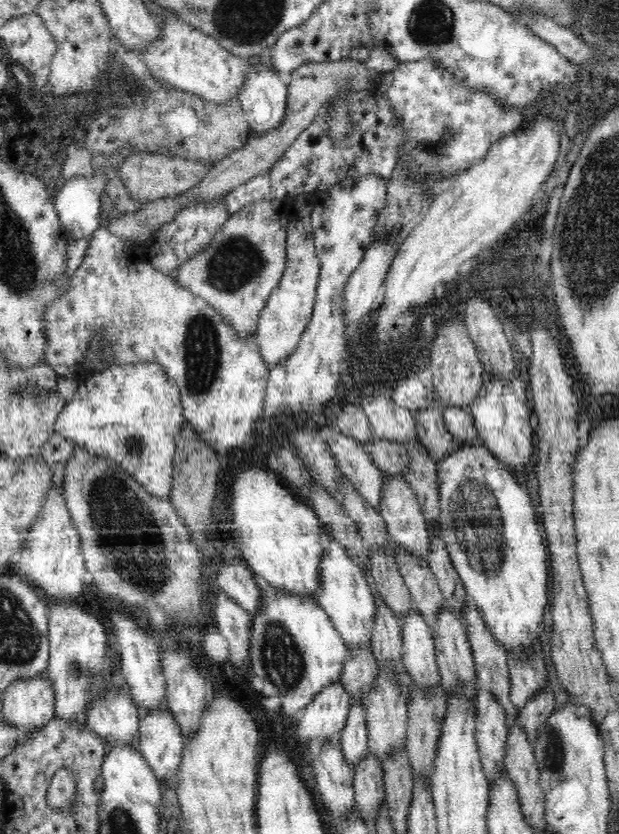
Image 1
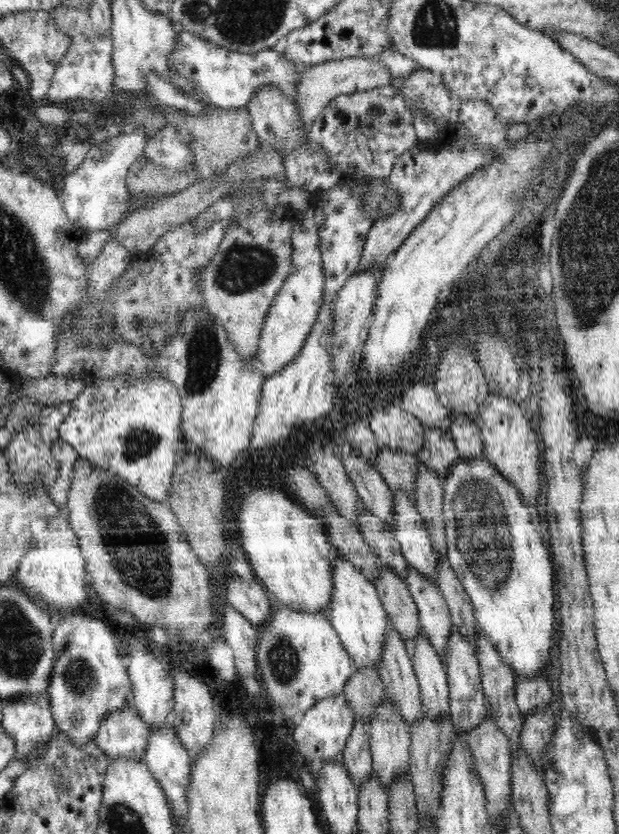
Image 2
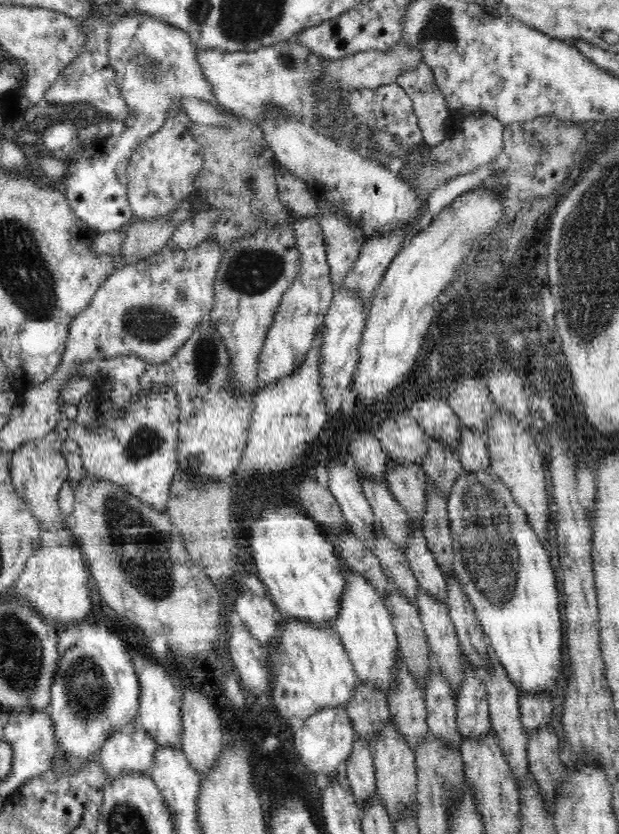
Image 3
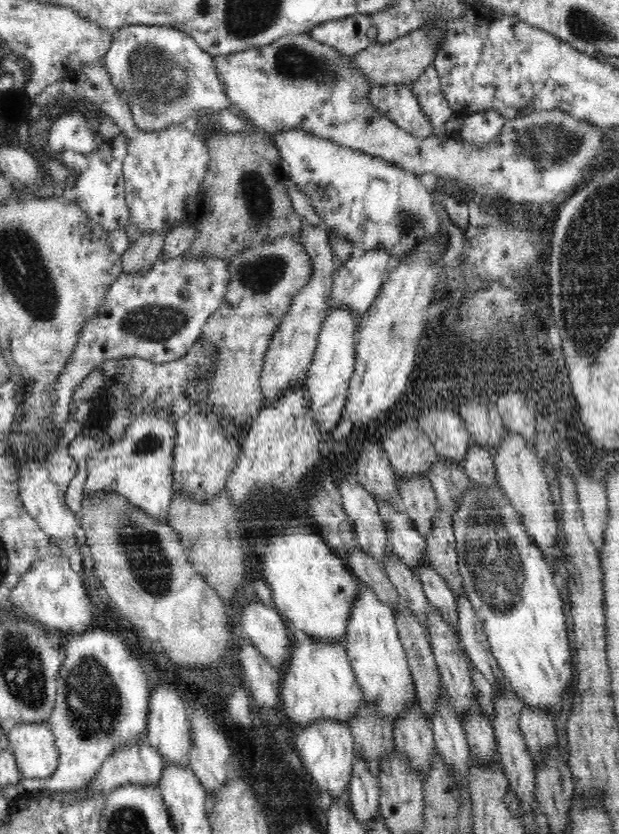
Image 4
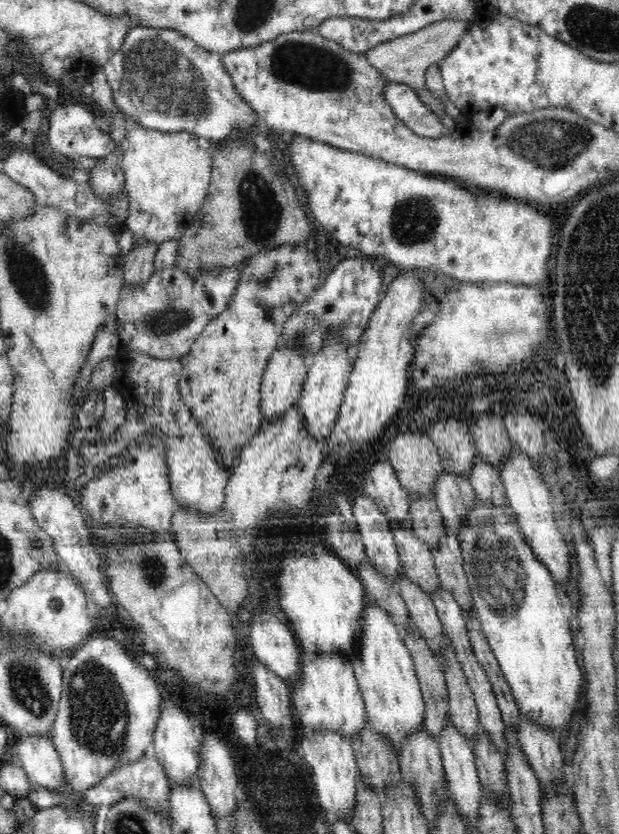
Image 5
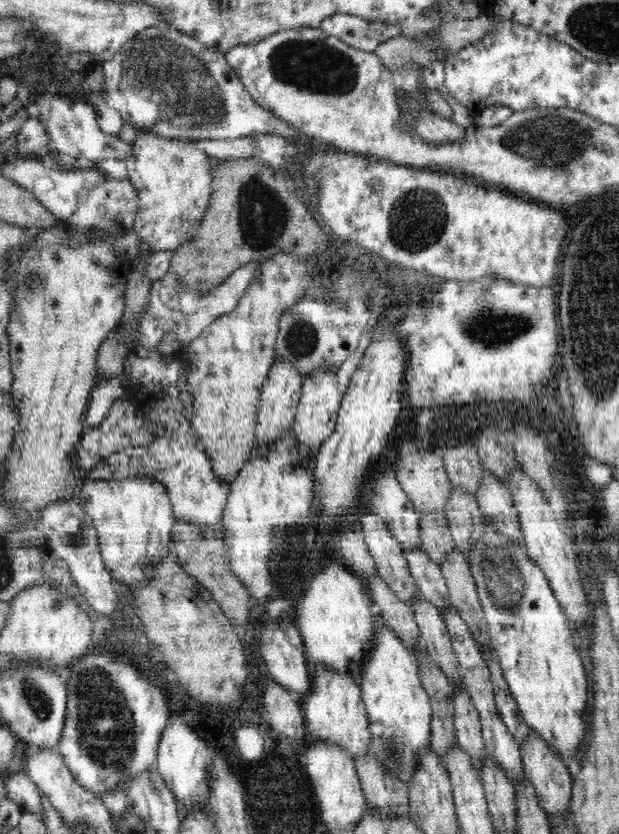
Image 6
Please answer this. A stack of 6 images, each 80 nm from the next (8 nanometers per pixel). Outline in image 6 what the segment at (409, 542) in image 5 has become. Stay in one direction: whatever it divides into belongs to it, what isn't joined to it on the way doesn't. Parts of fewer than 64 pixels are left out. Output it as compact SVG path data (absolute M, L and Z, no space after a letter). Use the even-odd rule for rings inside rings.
M418 545L415 549L403 548L412 578L425 600L434 604L443 620L443 610L451 604L451 598L441 568L434 564L428 553Z

